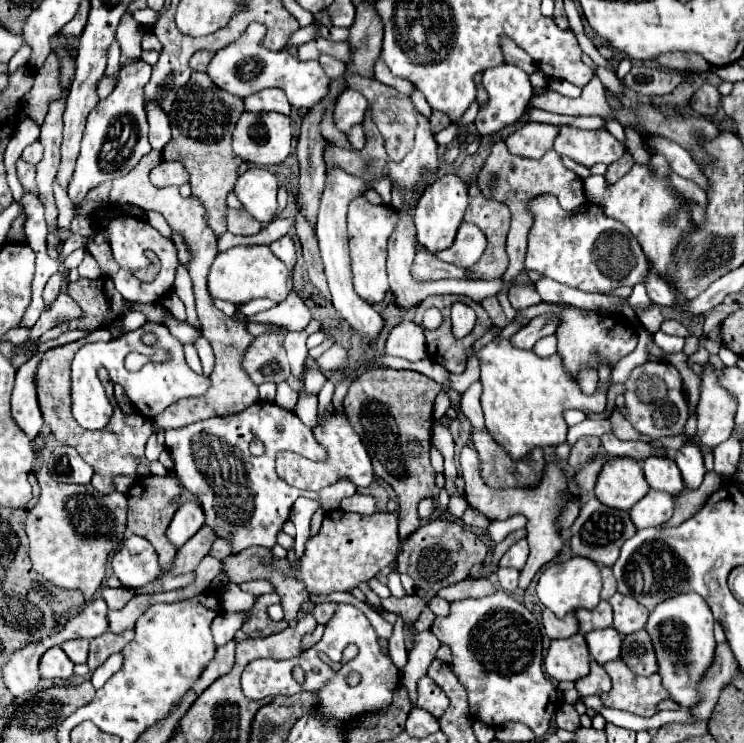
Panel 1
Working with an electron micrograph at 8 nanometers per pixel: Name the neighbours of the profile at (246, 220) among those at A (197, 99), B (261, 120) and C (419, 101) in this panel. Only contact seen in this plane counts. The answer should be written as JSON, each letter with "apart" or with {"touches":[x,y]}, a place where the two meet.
{"A":{"touches":[225,218]},"B":"apart","C":"apart"}

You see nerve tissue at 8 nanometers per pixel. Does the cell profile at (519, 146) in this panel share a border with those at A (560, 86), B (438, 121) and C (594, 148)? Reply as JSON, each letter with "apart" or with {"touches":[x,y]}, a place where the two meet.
{"A":"apart","B":"apart","C":{"touches":[556,137]}}

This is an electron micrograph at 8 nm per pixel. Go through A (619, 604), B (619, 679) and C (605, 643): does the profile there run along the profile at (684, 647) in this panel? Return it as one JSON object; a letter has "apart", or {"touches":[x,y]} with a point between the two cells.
{"A":{"touches":[647,619]},"B":{"touches":[662,685]},"C":"apart"}

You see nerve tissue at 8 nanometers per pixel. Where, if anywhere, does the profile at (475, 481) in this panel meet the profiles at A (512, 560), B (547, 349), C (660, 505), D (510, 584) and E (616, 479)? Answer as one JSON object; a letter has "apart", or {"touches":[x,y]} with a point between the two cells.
{"A":{"touches":[528,554]},"B":"apart","C":"apart","D":{"touches":[518,579]},"E":"apart"}

